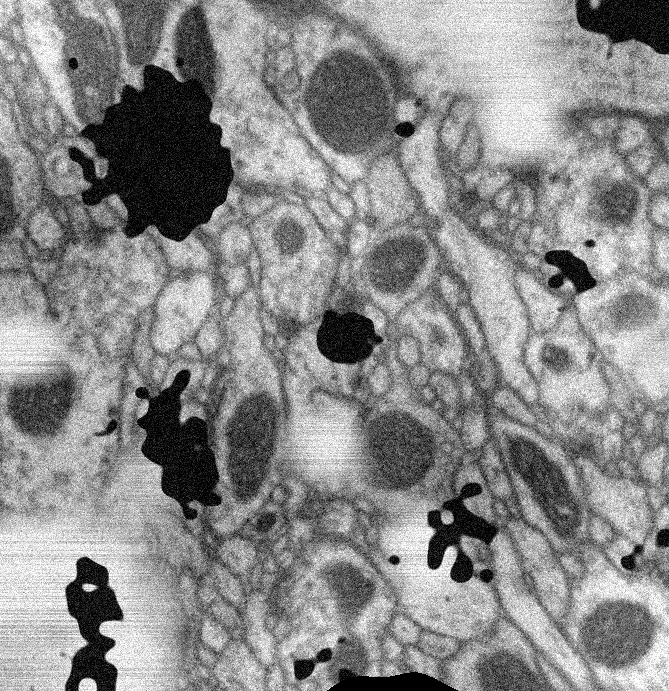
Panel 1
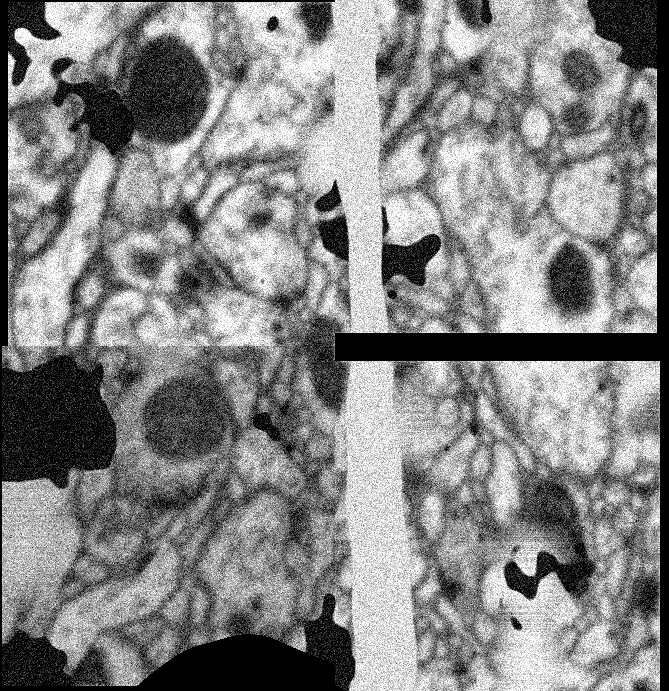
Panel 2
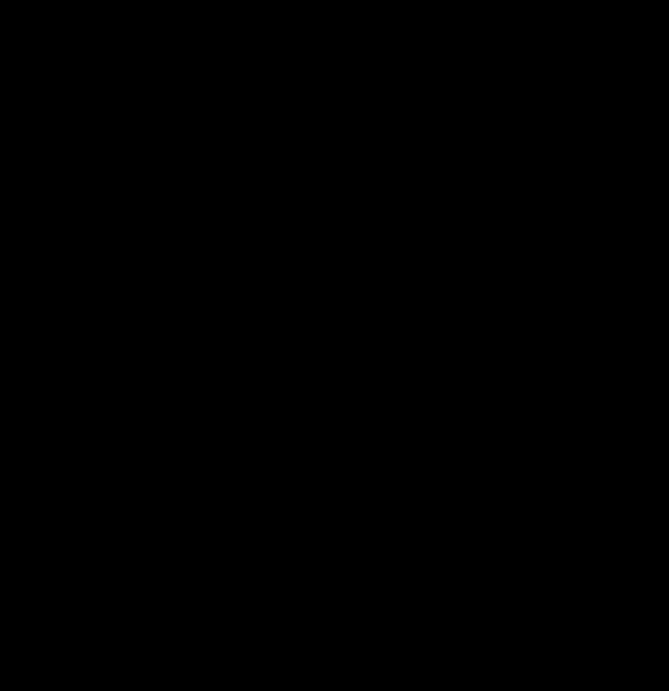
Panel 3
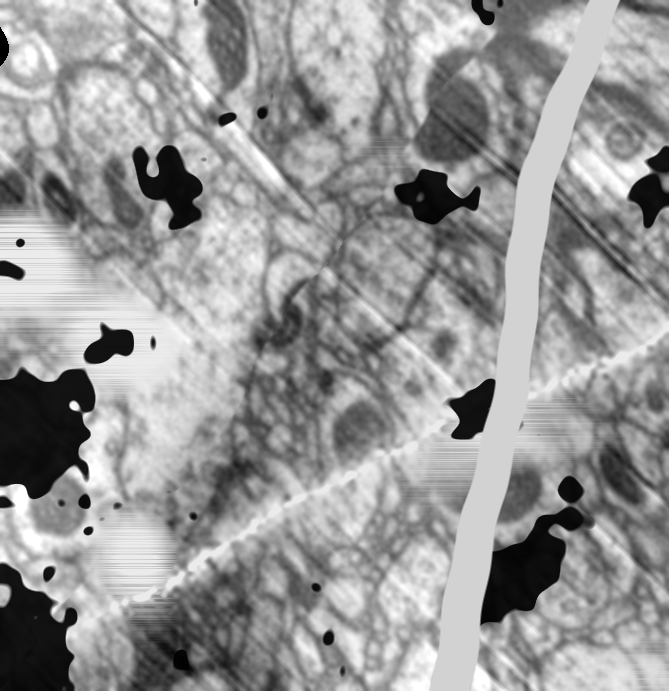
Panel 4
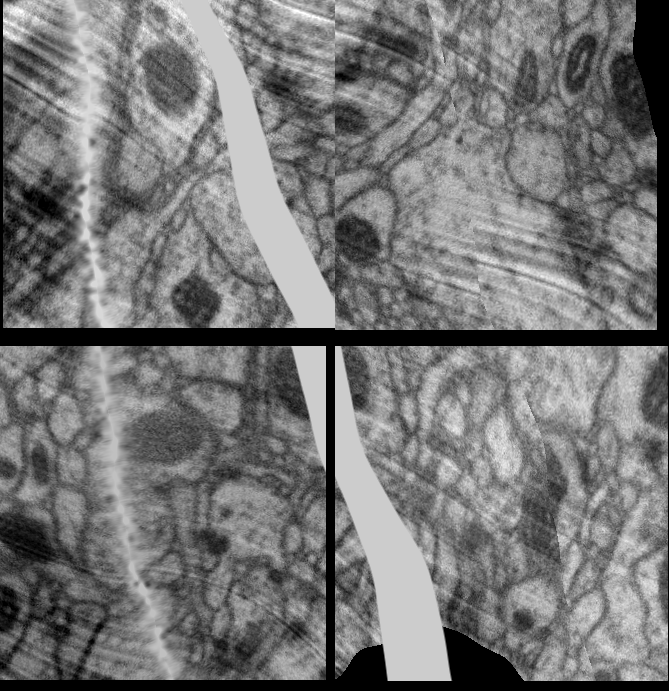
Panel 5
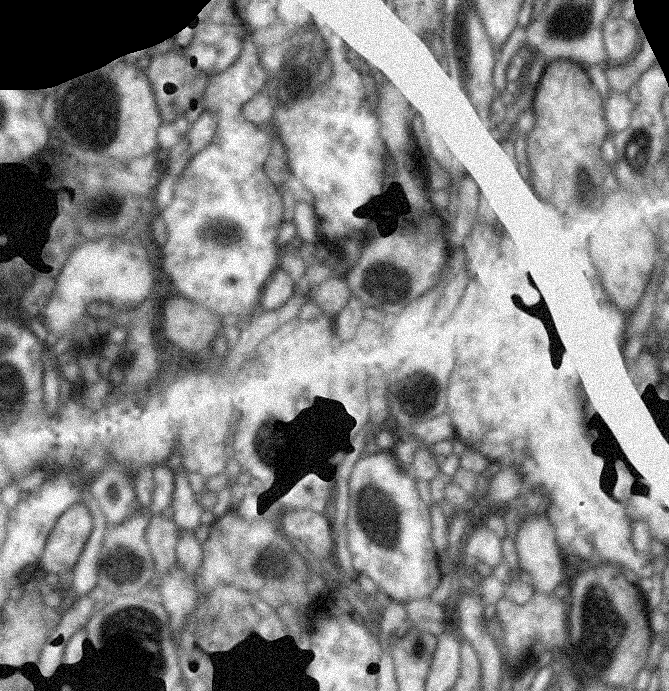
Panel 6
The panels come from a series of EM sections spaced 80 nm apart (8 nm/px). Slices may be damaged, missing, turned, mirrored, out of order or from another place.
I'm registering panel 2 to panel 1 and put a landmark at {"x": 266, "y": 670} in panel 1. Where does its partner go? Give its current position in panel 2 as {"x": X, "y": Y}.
{"x": 316, "y": 599}

